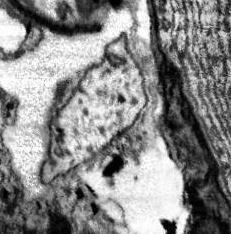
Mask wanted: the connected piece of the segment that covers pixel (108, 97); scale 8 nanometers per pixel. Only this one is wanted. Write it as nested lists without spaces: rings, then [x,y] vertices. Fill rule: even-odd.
[[[120,37],[106,49],[106,59],[100,65],[86,71],[70,101],[58,111],[58,117],[52,121],[50,163],[44,165],[42,179],[48,183],[56,175],[64,175],[72,171],[76,165],[92,159],[116,135],[120,135],[136,121],[144,105],[144,77],[132,53],[128,51],[126,39]]]

